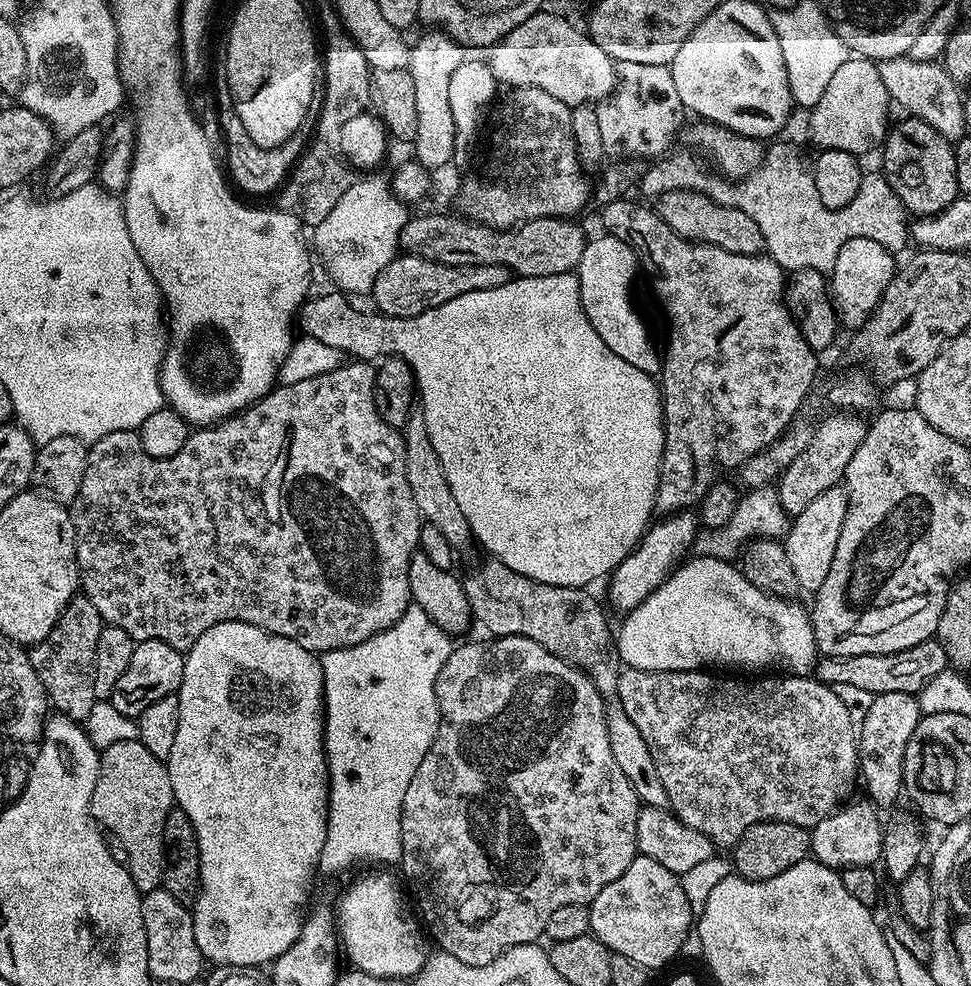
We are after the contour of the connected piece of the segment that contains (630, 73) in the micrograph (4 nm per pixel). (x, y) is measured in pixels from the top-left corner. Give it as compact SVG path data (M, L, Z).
M642 62L616 63L616 88L607 100L601 101L595 107L598 114L598 127L601 131L603 150L607 157L614 160L637 158L640 160L654 160L663 157L671 148L672 140L679 135L685 123L686 109L675 89L672 69L667 64L643 65Z

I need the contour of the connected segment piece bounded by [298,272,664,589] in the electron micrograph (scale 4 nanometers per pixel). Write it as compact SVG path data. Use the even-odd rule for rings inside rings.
M563 272L553 276L510 278L502 286L494 286L494 290L470 290L470 294L458 294L458 298L450 298L450 302L442 302L442 306L417 316L386 316L379 310L359 312L354 305L348 304L349 297L345 293L331 291L325 296L313 295L304 301L304 307L298 313L299 331L318 338L318 342L326 342L326 346L334 346L341 354L353 352L356 358L396 357L411 364L414 384L418 389L418 404L424 407L422 415L426 422L426 434L430 434L430 442L434 442L438 462L442 462L442 474L446 474L446 482L450 482L454 502L458 502L462 514L466 514L468 529L475 543L480 543L491 559L500 560L510 570L526 578L534 578L534 582L587 589L592 586L588 584L595 580L603 581L630 555L648 531L654 516L664 449L664 402L659 383L651 375L618 358L594 330L580 301L576 274Z

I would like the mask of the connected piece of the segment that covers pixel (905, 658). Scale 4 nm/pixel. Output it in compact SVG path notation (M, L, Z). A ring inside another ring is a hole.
M933 638L926 642L918 642L918 646L910 646L910 650L898 650L894 654L858 654L857 656L829 656L816 661L815 679L829 686L857 688L860 692L868 692L872 696L882 694L919 694L930 682L949 667L946 650L939 640Z

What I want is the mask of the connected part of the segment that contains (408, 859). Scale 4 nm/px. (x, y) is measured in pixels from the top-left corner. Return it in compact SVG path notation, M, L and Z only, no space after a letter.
M497 636L484 639L488 640L481 644L457 643L438 674L436 701L440 707L440 728L426 758L422 758L422 766L418 766L414 778L410 778L406 798L402 798L400 819L402 854L398 868L404 871L412 887L411 899L414 904L416 899L418 912L420 907L419 915L426 925L427 935L435 943L436 940L440 943L437 944L439 951L454 954L454 958L458 958L458 962L466 962L466 966L486 966L514 946L537 943L544 936L550 914L561 906L591 905L603 888L610 886L610 882L614 882L614 878L618 878L618 874L622 874L638 854L636 835L638 814L642 807L640 799L634 794L634 786L630 786L610 750L604 699L598 694L591 678L581 668L550 654L550 650L538 646L538 642L530 638Z

